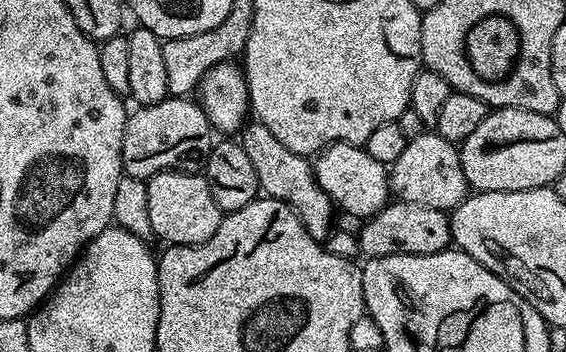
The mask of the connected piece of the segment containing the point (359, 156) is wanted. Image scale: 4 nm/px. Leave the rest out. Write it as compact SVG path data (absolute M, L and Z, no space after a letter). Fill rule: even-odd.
M334 142L316 155L313 172L317 183L327 192L338 211L350 214L353 218L368 220L378 214L390 201L389 172L387 167L379 164L361 146L352 146L349 142Z

